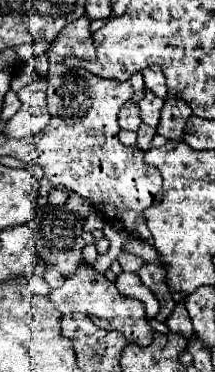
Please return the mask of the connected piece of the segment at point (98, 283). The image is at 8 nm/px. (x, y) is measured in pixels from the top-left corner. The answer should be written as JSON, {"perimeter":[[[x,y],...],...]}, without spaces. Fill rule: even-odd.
{"perimeter":[[[86,263],[78,267],[76,275],[66,277],[64,285],[60,289],[54,289],[48,297],[60,313],[84,313],[92,319],[94,325],[98,325],[102,329],[110,329],[110,331],[120,331],[130,343],[136,343],[140,347],[148,347],[148,343],[152,343],[154,329],[146,323],[144,305],[136,299],[120,295],[112,281],[108,281],[104,275],[96,273],[94,267],[90,267]]]}

